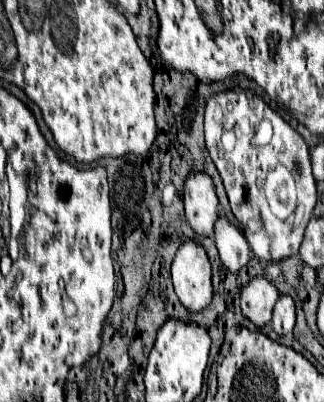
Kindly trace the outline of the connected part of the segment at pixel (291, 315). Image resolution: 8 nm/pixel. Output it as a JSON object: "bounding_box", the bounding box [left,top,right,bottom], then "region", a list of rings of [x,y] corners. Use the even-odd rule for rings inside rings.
{"bounding_box":[271,295,297,335],"region":[[[289,295],[279,297],[279,301],[275,305],[275,311],[273,311],[271,325],[279,335],[293,335],[295,333],[297,307],[295,307],[295,301]]]}

